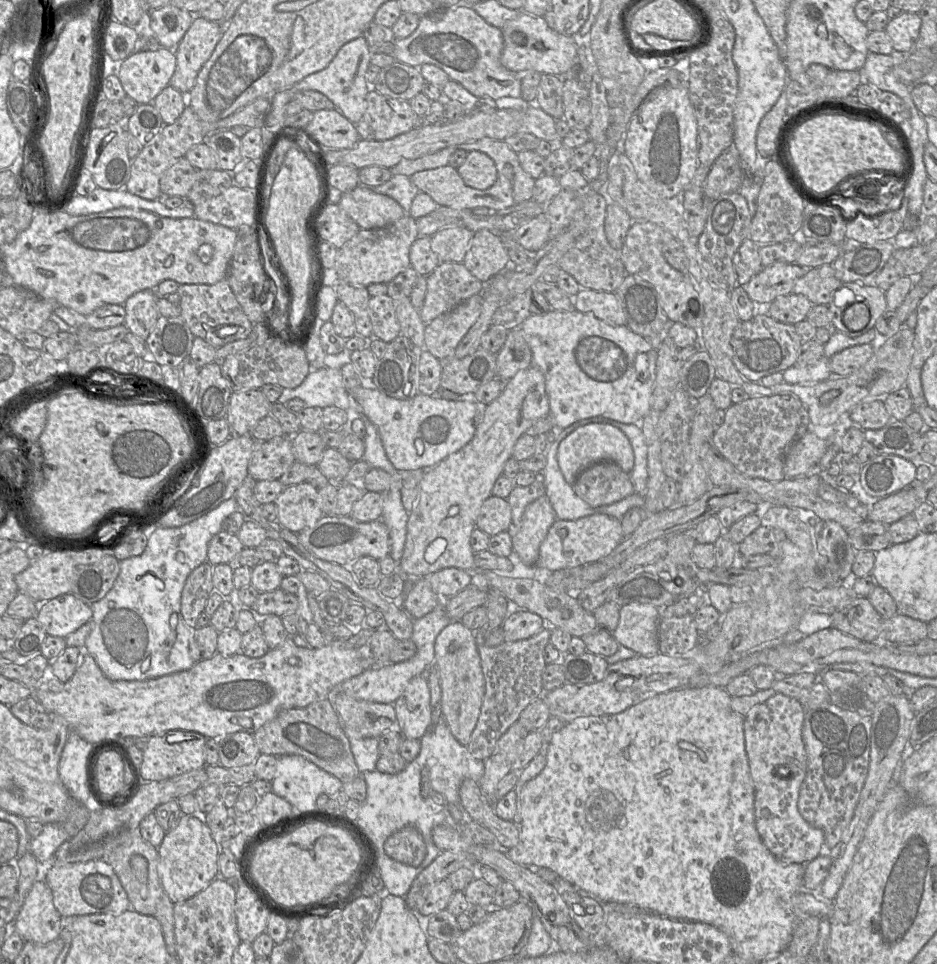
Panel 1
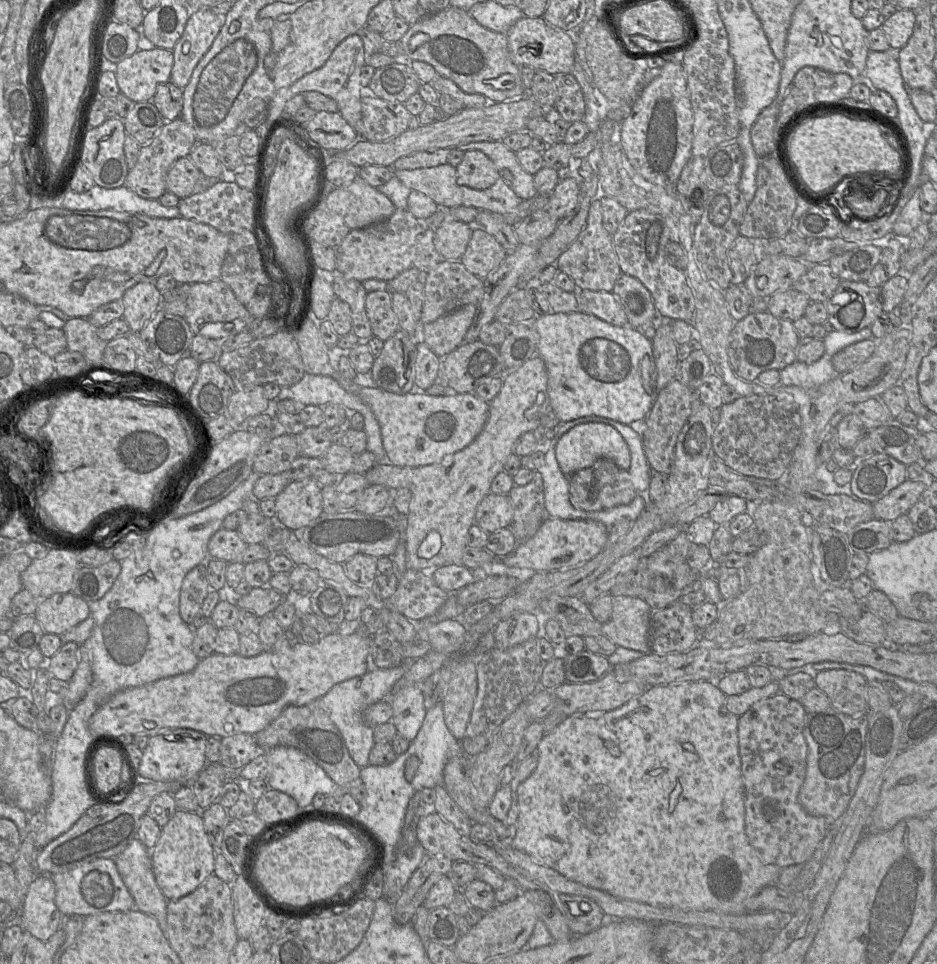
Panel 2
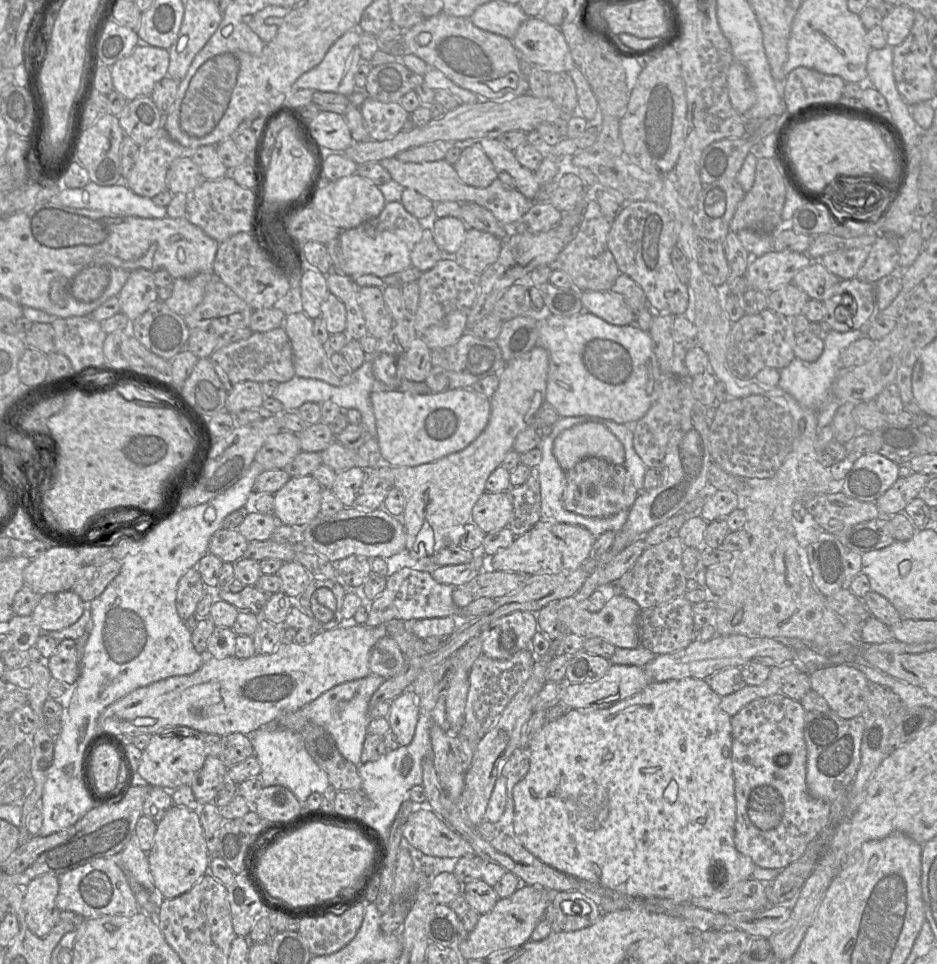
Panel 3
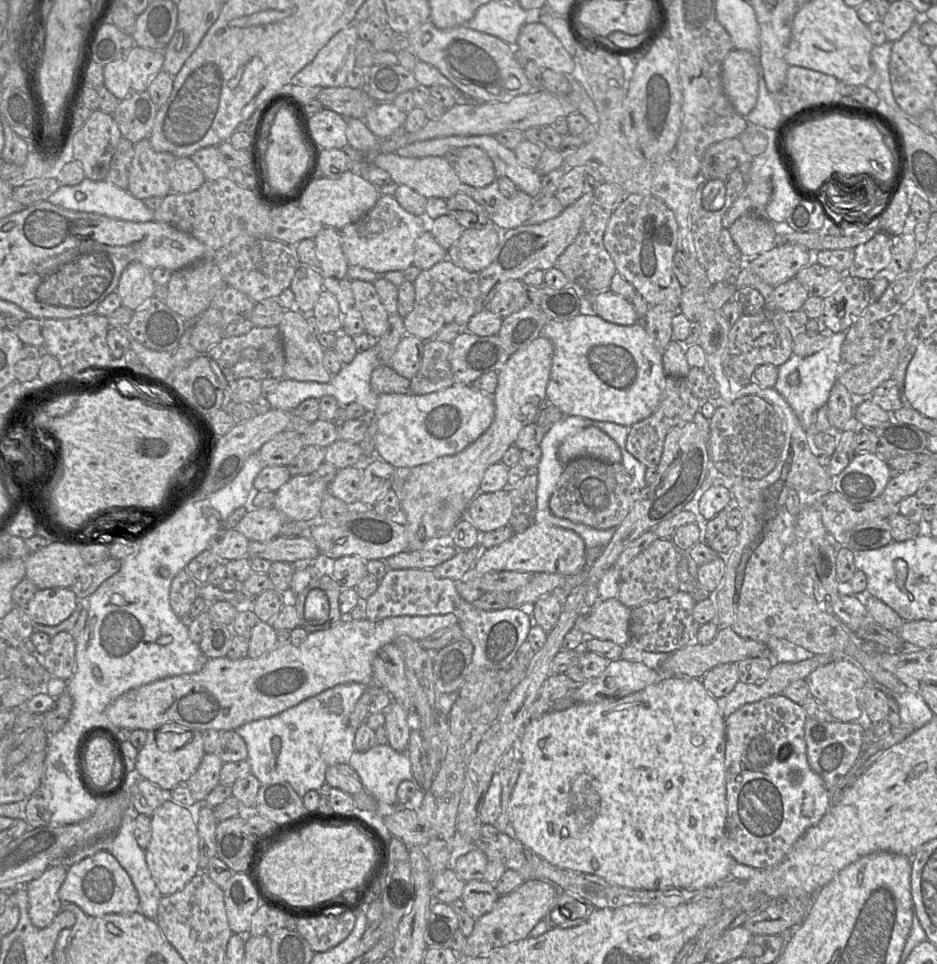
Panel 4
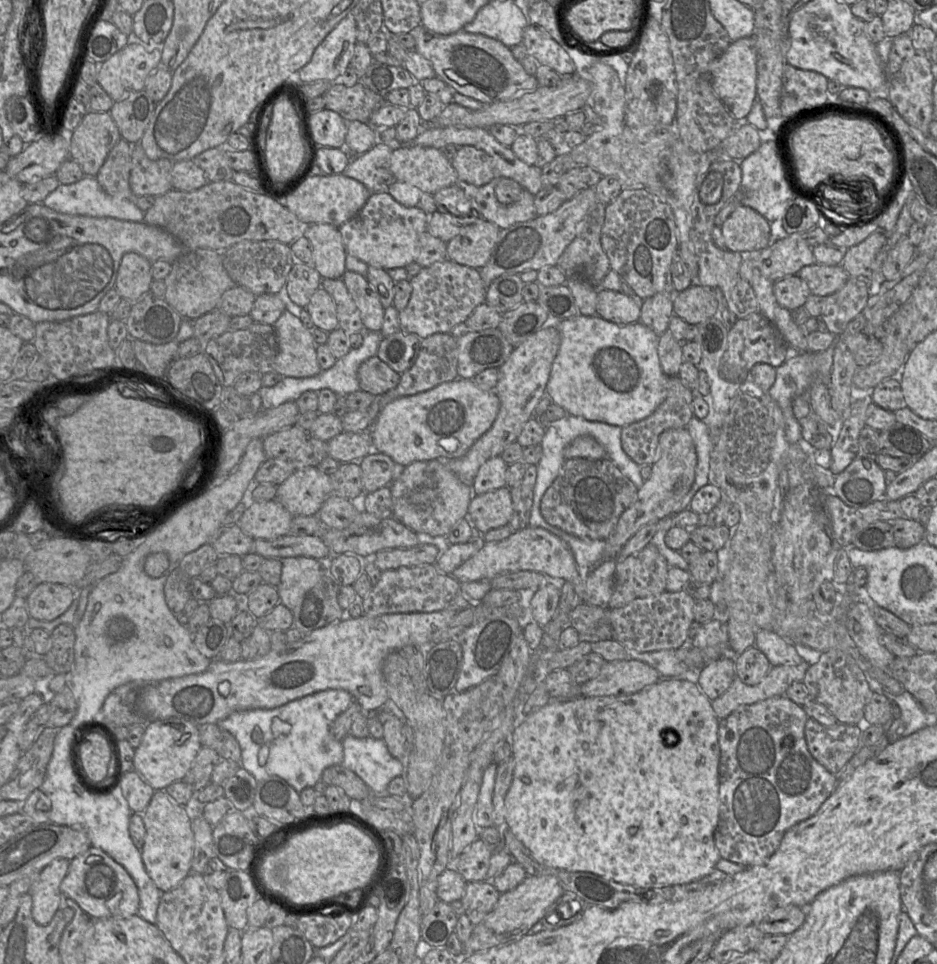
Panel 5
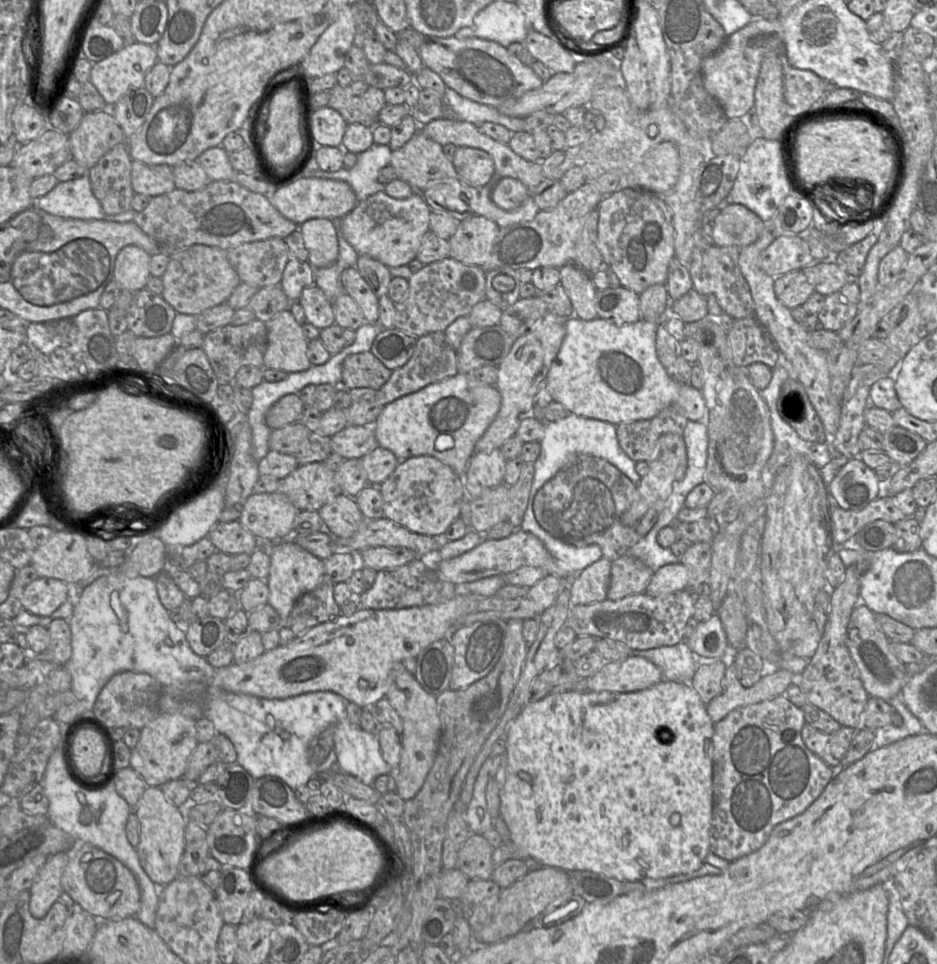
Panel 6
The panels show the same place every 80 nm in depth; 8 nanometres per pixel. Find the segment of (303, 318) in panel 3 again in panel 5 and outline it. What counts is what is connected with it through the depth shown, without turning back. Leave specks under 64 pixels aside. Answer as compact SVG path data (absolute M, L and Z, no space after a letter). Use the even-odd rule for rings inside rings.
M284 311L273 327L278 352L271 372L277 372L282 377L306 378L322 371L316 354L318 344L299 317Z

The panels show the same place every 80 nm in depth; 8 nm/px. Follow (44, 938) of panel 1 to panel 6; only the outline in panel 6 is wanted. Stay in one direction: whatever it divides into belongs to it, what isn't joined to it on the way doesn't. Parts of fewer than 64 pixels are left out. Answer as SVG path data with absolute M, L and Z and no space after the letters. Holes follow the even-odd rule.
M70 852L50 856L41 868L30 892L29 910L36 918L46 916L51 906L60 898L61 877L70 859Z

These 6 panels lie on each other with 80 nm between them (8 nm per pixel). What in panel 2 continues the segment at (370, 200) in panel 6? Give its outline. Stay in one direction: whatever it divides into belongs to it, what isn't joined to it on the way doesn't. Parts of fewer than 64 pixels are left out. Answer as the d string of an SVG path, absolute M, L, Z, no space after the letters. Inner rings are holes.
M396 208L395 212L383 221L365 228L350 230L342 242L335 248L336 271L360 282L367 279L390 281L413 266L416 243L423 231L423 222L415 218L408 209Z

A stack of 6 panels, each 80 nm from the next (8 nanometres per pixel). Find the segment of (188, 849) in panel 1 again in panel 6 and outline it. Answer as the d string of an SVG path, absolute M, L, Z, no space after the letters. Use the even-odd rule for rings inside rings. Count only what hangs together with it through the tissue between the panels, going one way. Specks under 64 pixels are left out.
M147 787L133 811L140 823L140 841L136 848L139 861L151 880L158 885L167 885L178 874L178 865L185 848L186 807L180 808L170 802L161 787Z

